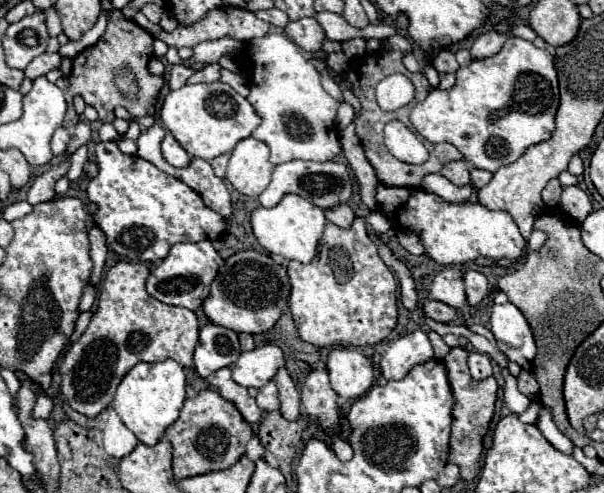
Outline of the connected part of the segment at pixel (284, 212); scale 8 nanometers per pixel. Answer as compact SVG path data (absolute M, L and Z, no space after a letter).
M286 194L272 208L258 206L252 212L250 222L252 222L252 232L254 232L256 240L258 240L258 244L266 252L284 256L286 260L298 260L298 262L306 264L316 256L316 248L318 248L318 240L322 238L322 228L326 224L326 216L324 216L322 208L310 204L302 196Z

